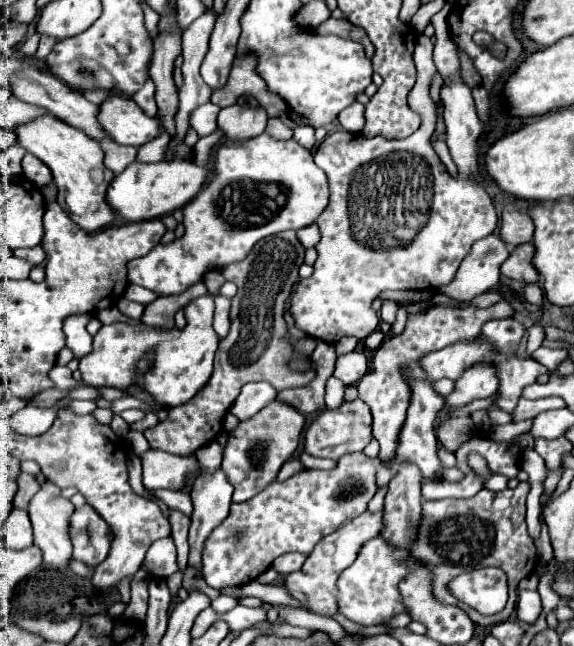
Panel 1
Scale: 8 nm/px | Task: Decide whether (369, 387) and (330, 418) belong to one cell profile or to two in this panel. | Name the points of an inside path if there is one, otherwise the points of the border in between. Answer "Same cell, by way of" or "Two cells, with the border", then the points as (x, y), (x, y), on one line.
Two cells, with the border (359, 397), (363, 401), (365, 401), (365, 403), (367, 403), (367, 405), (370, 407), (372, 413), (372, 434), (374, 438)

